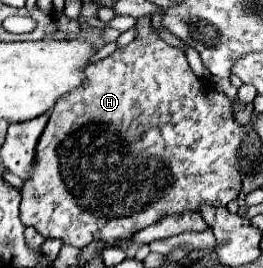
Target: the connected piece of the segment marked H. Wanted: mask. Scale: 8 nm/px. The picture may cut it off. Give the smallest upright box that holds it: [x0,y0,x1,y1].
[20,19,244,247]

